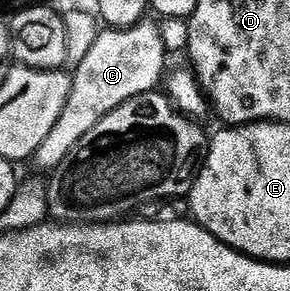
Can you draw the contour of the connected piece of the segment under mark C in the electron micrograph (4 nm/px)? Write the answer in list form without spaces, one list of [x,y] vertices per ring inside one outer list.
[[[143,19],[132,27],[101,30],[82,63],[73,70],[73,85],[64,112],[32,157],[32,163],[45,173],[52,173],[63,163],[76,142],[112,109],[127,103],[134,96],[155,90],[165,76],[166,59],[168,53],[164,49],[161,28],[149,19]]]

